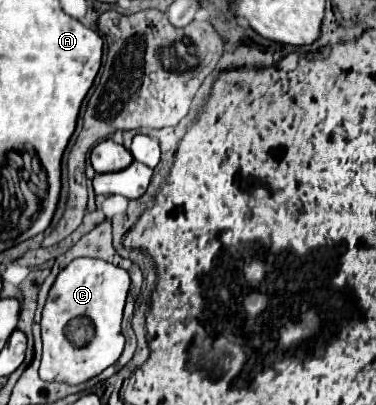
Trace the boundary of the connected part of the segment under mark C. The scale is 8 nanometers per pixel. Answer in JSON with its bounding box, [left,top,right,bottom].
[40,258,130,384]

